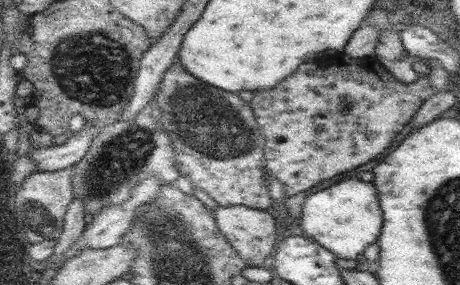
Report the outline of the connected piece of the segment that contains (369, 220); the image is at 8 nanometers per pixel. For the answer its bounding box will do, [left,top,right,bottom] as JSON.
[301,176,383,260]

